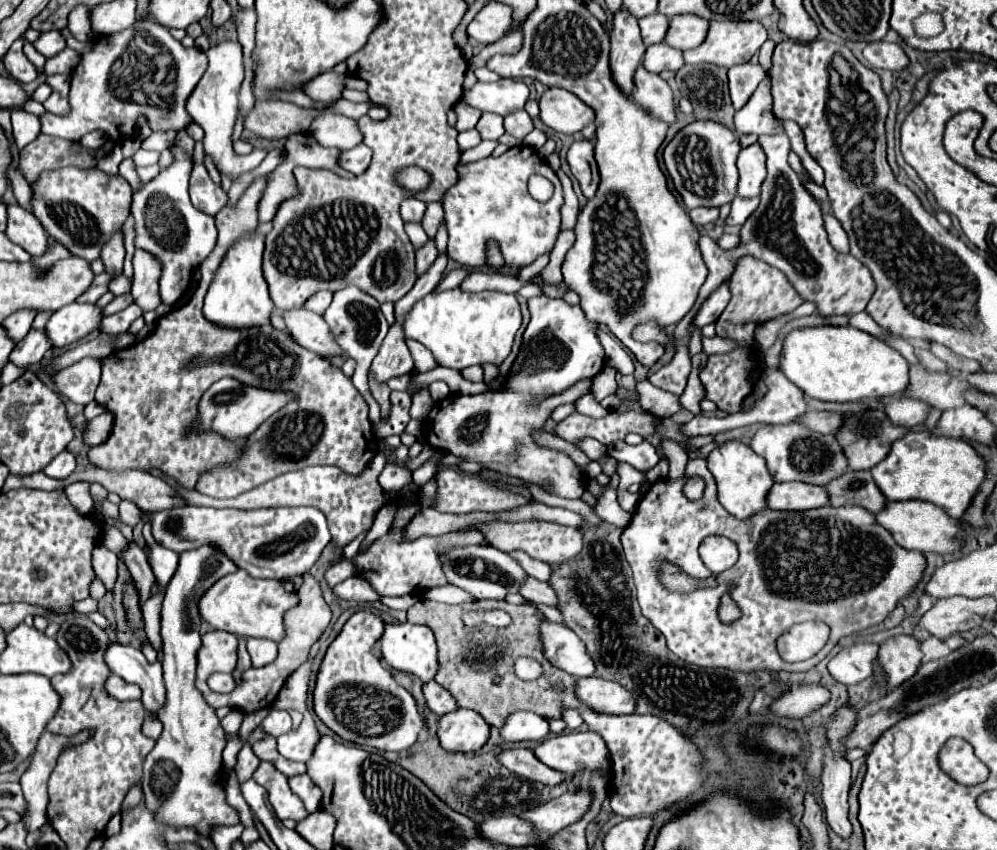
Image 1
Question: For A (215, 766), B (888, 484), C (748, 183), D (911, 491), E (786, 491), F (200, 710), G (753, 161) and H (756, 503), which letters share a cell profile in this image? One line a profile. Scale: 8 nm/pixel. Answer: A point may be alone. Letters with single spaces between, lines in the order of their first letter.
A F
B D
C G
E
H

